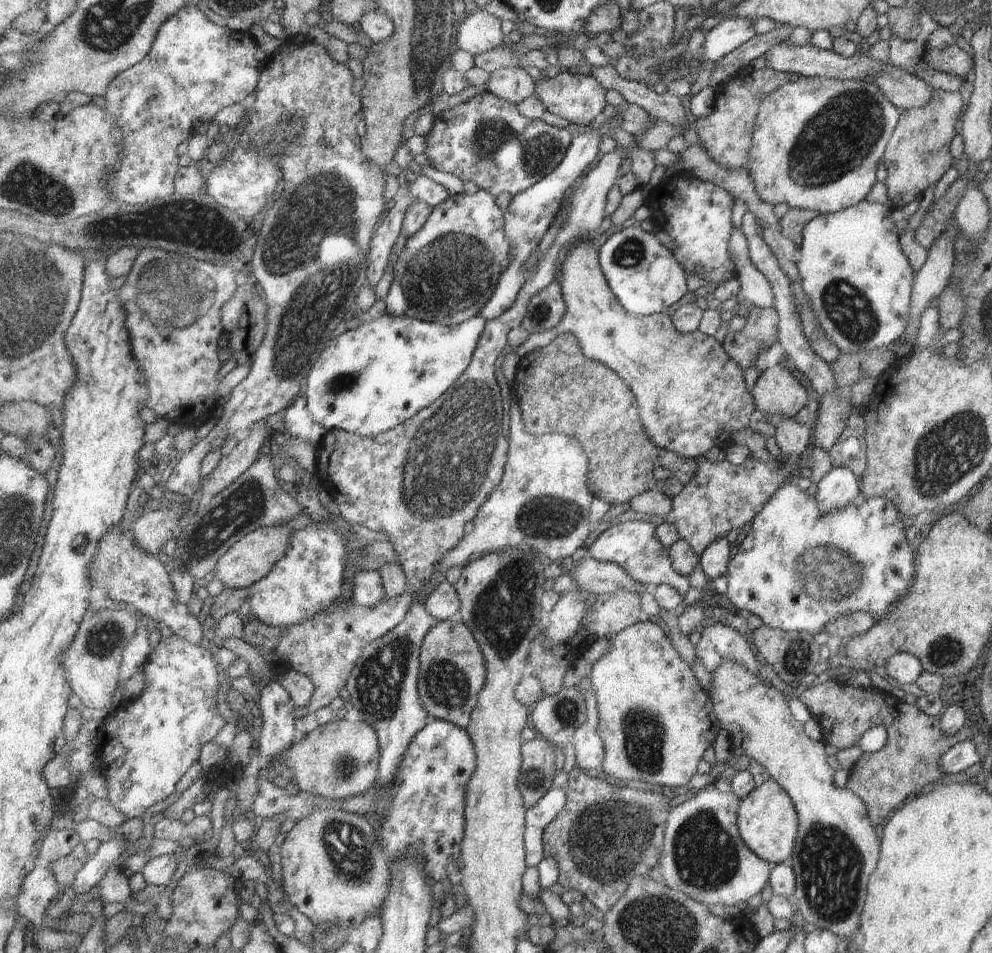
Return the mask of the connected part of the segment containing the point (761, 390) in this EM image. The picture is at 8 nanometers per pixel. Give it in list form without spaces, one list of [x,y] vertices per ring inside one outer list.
[[[778,364],[760,374],[752,391],[756,411],[761,415],[780,418],[796,416],[808,403],[804,386],[787,367]]]

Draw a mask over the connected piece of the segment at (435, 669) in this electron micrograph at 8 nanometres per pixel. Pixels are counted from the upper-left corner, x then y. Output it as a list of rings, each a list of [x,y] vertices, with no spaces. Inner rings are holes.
[[[439,621],[426,637],[421,659],[420,690],[426,710],[436,719],[450,720],[468,730],[480,693],[489,681],[489,666],[474,631],[462,621]]]

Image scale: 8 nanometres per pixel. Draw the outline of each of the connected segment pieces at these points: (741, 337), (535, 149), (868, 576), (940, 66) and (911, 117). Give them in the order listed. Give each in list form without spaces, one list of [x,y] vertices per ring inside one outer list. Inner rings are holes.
[[[753,305],[746,317],[744,328],[741,331],[728,332],[722,346],[728,351],[730,358],[748,370],[760,358],[760,351],[770,348],[778,342],[779,316],[773,306],[760,308]]]
[[[485,89],[468,102],[437,116],[434,130],[426,136],[426,154],[436,170],[454,174],[463,182],[474,180],[480,189],[492,192],[495,197],[500,196],[502,192],[508,192],[515,197],[550,176],[566,160],[575,137],[576,134],[570,130],[551,125],[545,120],[524,116],[518,110],[517,104]]]
[[[795,481],[782,485],[770,496],[762,510],[759,510],[758,514],[751,520],[752,528],[739,545],[737,554],[729,560],[726,574],[728,589],[725,595],[733,606],[744,615],[756,614],[764,625],[777,631],[820,633],[823,632],[822,628],[824,629],[828,622],[833,622],[834,618],[838,618],[842,614],[848,614],[848,612],[864,612],[870,614],[873,618],[880,618],[885,615],[888,606],[894,604],[896,600],[900,600],[906,594],[906,590],[910,588],[914,578],[915,552],[908,546],[903,520],[900,512],[896,510],[896,506],[890,500],[886,500],[886,498],[864,498],[862,493],[858,494],[846,508],[836,508],[828,514],[822,514],[820,508],[818,508],[818,500],[814,496],[809,496],[806,491],[802,492]]]
[[[958,45],[950,46],[942,50],[928,49],[925,63],[938,72],[964,76],[975,66],[975,61]]]
[[[936,89],[930,102],[920,108],[903,110],[898,124],[888,141],[884,152],[887,168],[885,185],[888,189],[888,207],[902,209],[914,200],[921,201],[924,192],[938,184],[938,181],[953,166],[950,142],[956,136],[956,122],[961,118],[964,101],[959,92]]]

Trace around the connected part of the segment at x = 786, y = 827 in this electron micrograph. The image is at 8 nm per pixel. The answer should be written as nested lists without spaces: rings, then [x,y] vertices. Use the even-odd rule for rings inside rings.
[[[770,778],[741,799],[739,828],[742,838],[752,848],[758,858],[767,863],[786,863],[790,861],[798,836],[798,814],[786,791]]]

